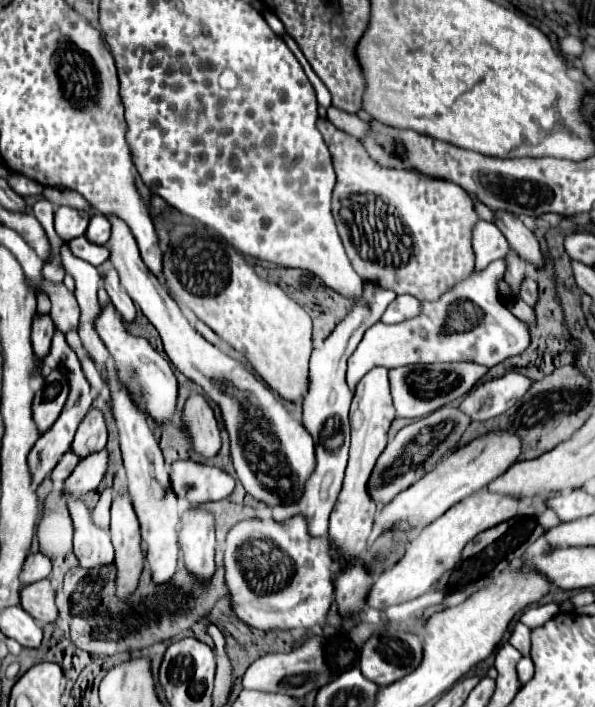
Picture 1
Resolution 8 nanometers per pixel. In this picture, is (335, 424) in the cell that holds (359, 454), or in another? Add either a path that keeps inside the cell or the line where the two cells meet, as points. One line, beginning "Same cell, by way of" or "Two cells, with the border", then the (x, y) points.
Two cells, with the border (328, 528), (330, 513), (339, 497), (339, 492), (342, 490), (344, 473), (348, 464), (348, 453), (350, 450), (349, 414), (354, 395)

